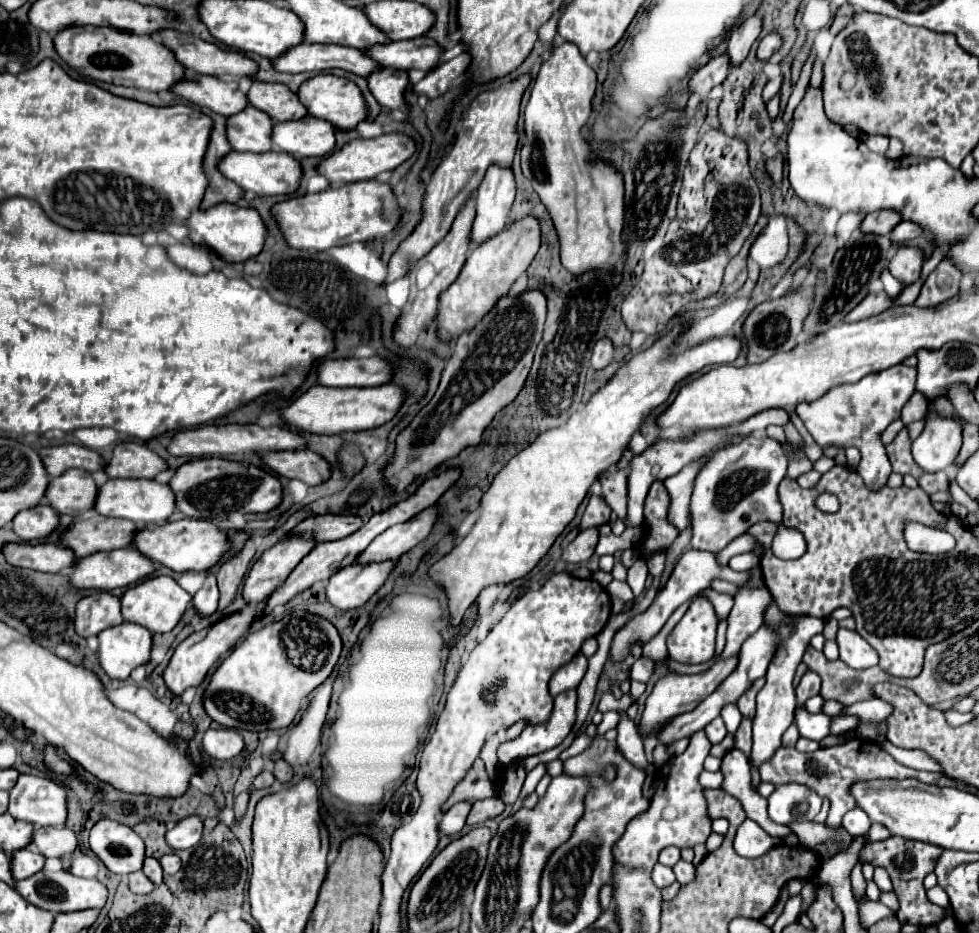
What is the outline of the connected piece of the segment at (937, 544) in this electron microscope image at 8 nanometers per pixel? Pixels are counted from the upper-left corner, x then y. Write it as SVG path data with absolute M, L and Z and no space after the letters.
M908 523L904 539L912 551L920 553L948 553L954 549L954 537L946 531L926 527L922 523Z

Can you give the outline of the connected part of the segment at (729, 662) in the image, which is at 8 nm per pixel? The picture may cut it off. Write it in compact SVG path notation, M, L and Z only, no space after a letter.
M736 657L722 659L715 663L708 671L695 675L680 675L674 671L668 671L664 677L660 677L652 689L652 693L646 699L644 711L642 711L642 719L638 723L638 735L644 739L648 735L658 735L662 731L662 727L672 721L674 717L692 711L702 699L706 699L716 687L728 677L728 673L732 673L738 665Z

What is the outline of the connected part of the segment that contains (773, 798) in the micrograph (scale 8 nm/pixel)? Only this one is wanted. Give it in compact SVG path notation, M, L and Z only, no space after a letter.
M790 783L776 787L768 797L768 815L772 821L788 825L794 821L812 821L820 813L822 799L808 787Z

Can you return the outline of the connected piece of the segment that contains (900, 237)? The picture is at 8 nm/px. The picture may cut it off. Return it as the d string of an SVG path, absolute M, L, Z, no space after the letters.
M898 223L890 233L890 241L892 243L906 243L906 241L916 239L920 235L922 235L922 231L918 231L918 227L914 227L914 223Z

